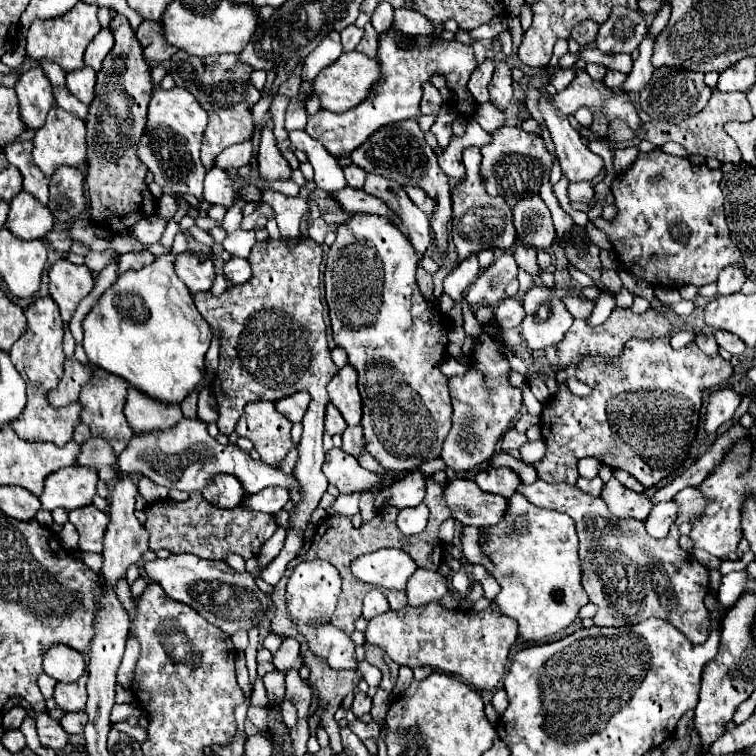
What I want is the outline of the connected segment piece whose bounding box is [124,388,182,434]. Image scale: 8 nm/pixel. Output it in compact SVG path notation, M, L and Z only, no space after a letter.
M134 388L128 390L128 404L124 406L124 414L134 434L162 432L182 420L180 408L162 408L162 404L154 404L154 400L150 402L146 396L138 396Z

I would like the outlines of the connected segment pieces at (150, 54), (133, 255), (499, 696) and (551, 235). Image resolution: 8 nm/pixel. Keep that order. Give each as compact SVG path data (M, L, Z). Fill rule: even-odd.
M144 20L138 30L136 30L138 42L144 48L144 58L146 62L164 62L168 60L176 48L166 44L164 36L162 36L162 24L154 22L154 20Z
M144 250L144 252L130 252L130 254L122 254L120 256L120 264L118 264L118 274L124 274L128 270L140 270L142 266L148 266L154 262L154 254Z
M498 688L494 692L494 698L492 698L492 704L494 704L494 710L498 716L504 714L504 710L508 708L508 696L506 696L506 690L504 688Z
M520 198L514 206L514 228L518 232L518 238L526 246L534 246L538 250L552 246L556 240L556 228L550 210L542 200L532 202L532 198ZM534 204L538 204L540 208L536 208Z

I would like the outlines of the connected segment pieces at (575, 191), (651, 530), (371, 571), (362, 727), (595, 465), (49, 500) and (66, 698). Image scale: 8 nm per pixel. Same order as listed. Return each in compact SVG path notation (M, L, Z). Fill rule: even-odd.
M588 180L586 182L576 182L576 184L568 186L568 196L570 196L572 202L584 202L584 204L588 204L590 198L594 196L594 186Z
M668 500L668 502L658 502L650 516L644 520L646 522L646 532L654 538L662 538L666 536L666 532L670 530L670 526L676 522L678 516L678 504L676 500Z
M386 548L378 552L364 554L356 558L352 564L354 578L374 584L380 588L404 590L410 574L418 568L414 560L400 548Z
M354 720L354 722L350 722L348 724L348 728L352 730L352 732L356 732L356 736L360 736L360 738L378 738L378 734L380 734L380 726L378 726L378 722L370 722L370 724L364 724L364 722L360 722L360 720Z
M582 458L578 462L580 476L584 476L584 478L594 478L598 474L598 468L600 468L600 462L596 458Z
M68 466L50 474L40 494L42 510L74 510L92 504L96 494L98 474L86 466Z
M84 674L78 682L74 684L62 684L58 682L54 688L54 700L56 706L64 712L78 712L84 710L88 694L86 694L86 682L88 682L88 674Z

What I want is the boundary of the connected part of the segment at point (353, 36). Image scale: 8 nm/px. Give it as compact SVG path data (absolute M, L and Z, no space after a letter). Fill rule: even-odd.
M350 24L350 26L344 28L340 34L342 34L342 46L344 46L344 52L352 52L352 50L358 46L358 42L362 40L364 30L358 28L358 26L354 26L354 24Z

